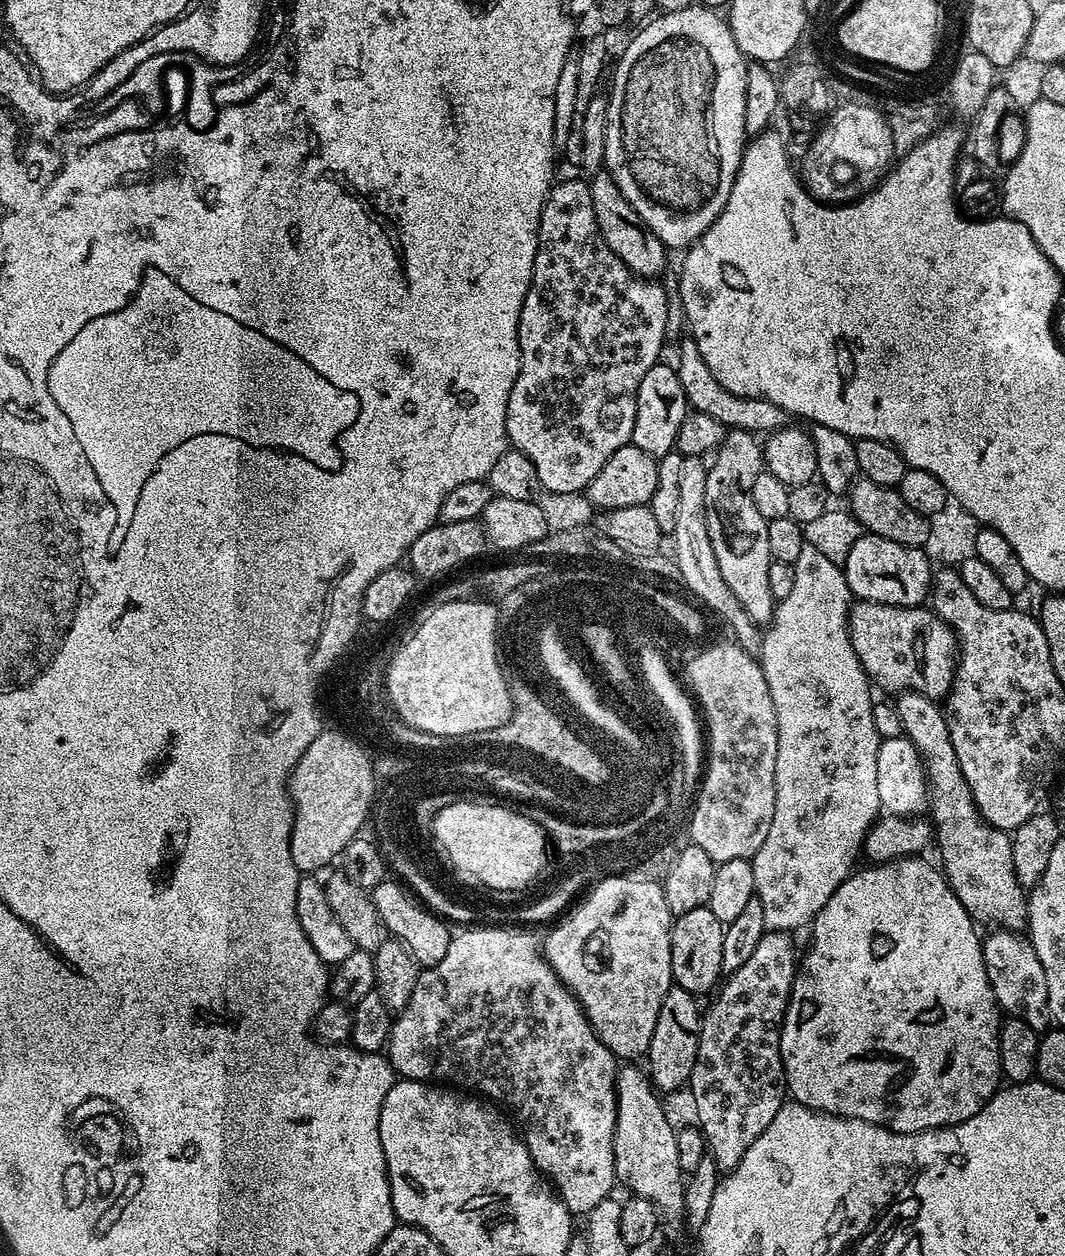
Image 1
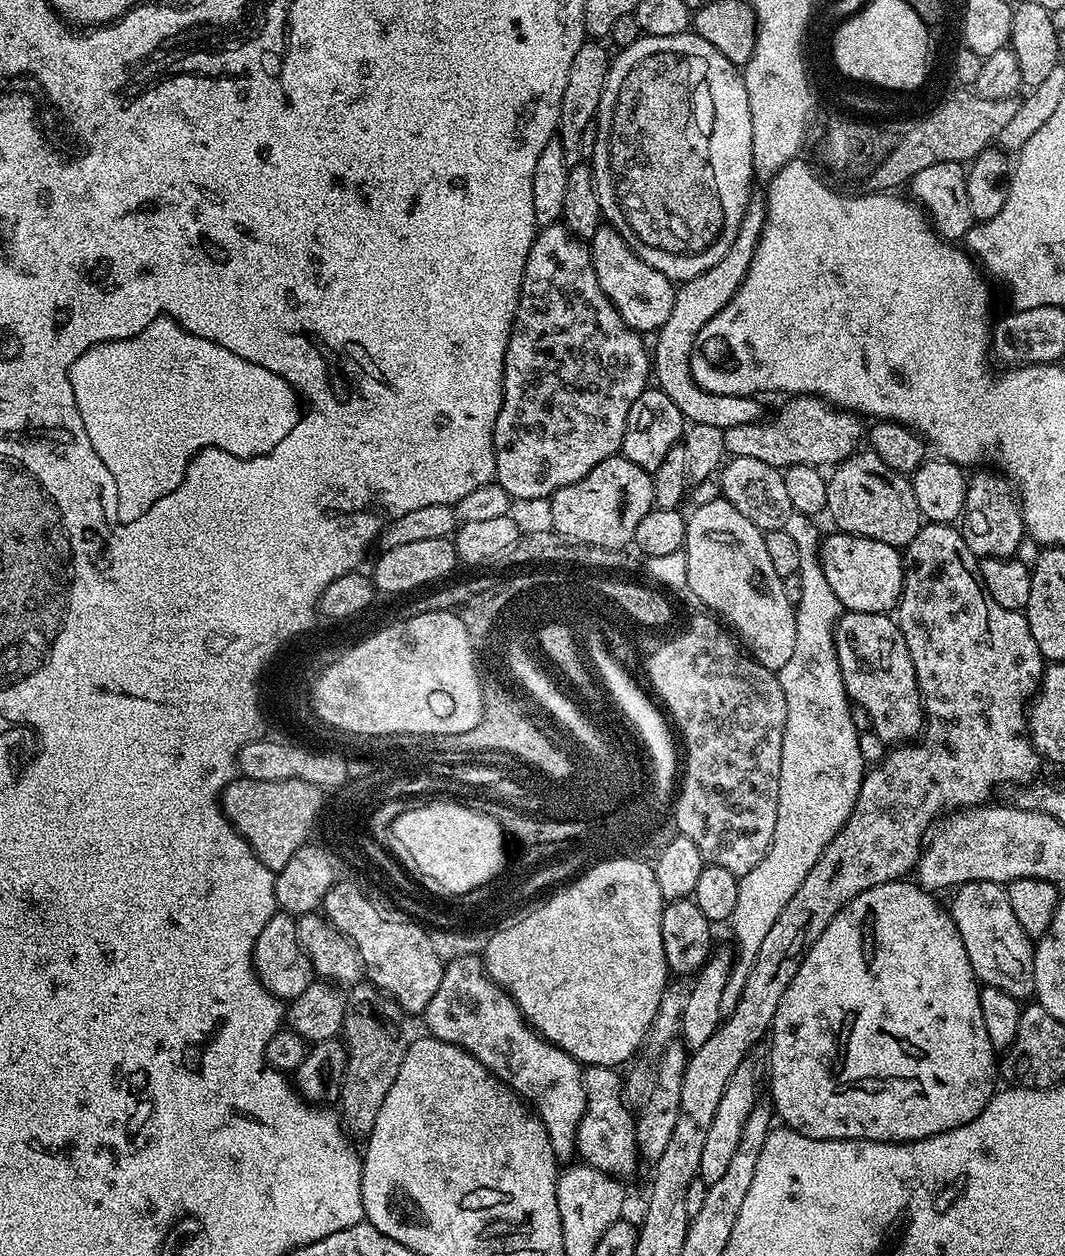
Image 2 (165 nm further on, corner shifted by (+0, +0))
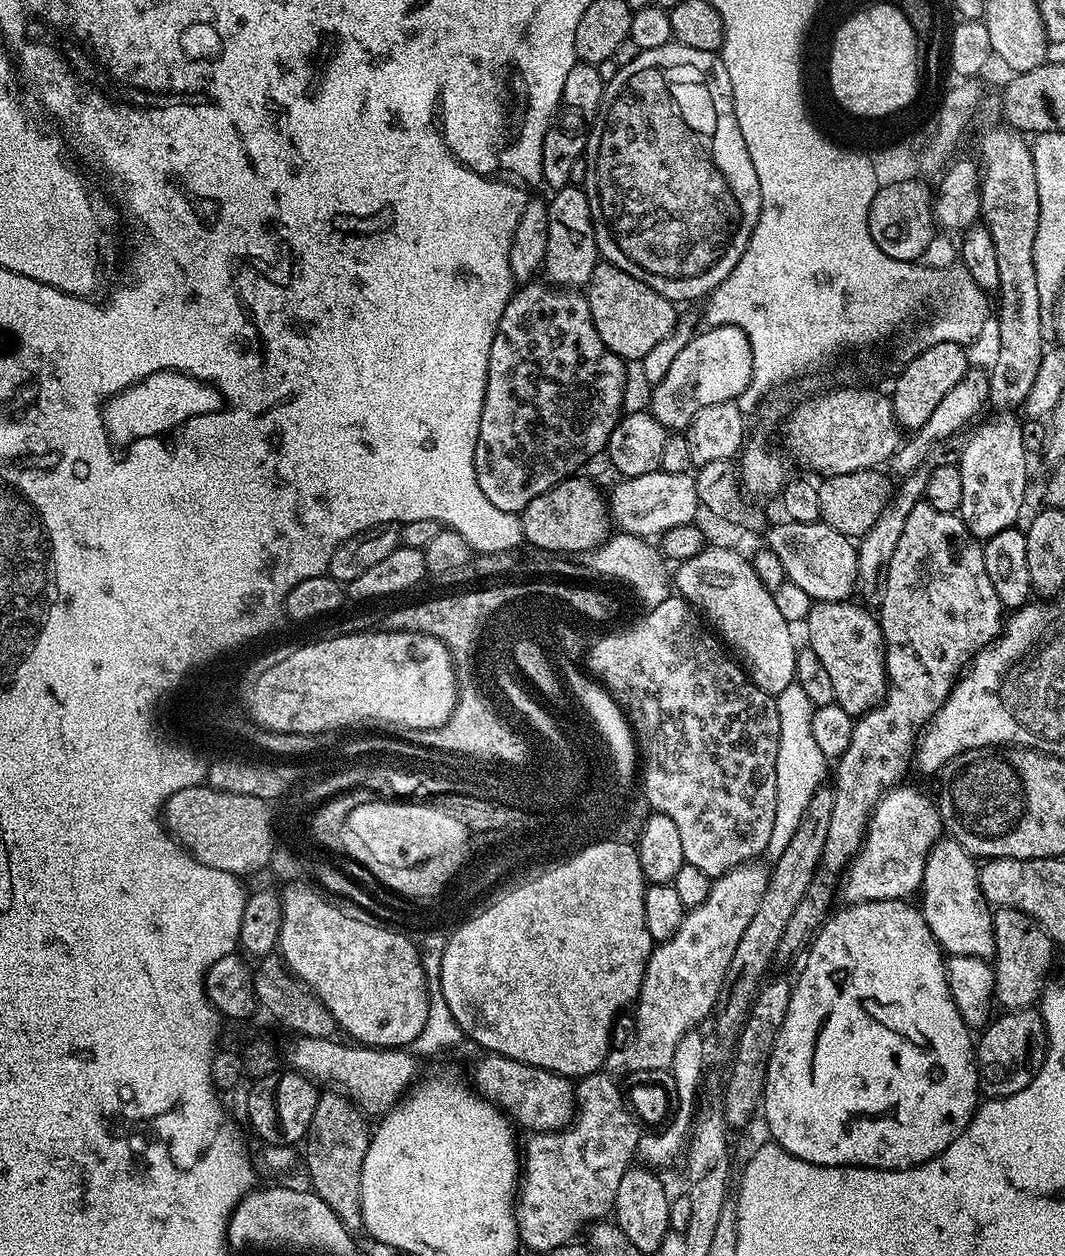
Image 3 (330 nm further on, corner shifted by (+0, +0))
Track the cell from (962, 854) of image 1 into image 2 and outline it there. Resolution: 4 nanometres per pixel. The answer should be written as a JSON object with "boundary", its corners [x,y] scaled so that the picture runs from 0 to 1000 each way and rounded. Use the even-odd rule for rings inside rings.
{"boundary":[[[793,486],[785,497],[785,520],[787,530],[791,533],[791,543],[796,551],[797,558],[809,562],[817,570],[818,582],[831,594],[849,594],[852,589],[865,585],[868,581],[868,561],[864,559],[864,550],[858,537],[858,527],[854,518],[851,518],[851,508],[837,490],[829,487]]]}

